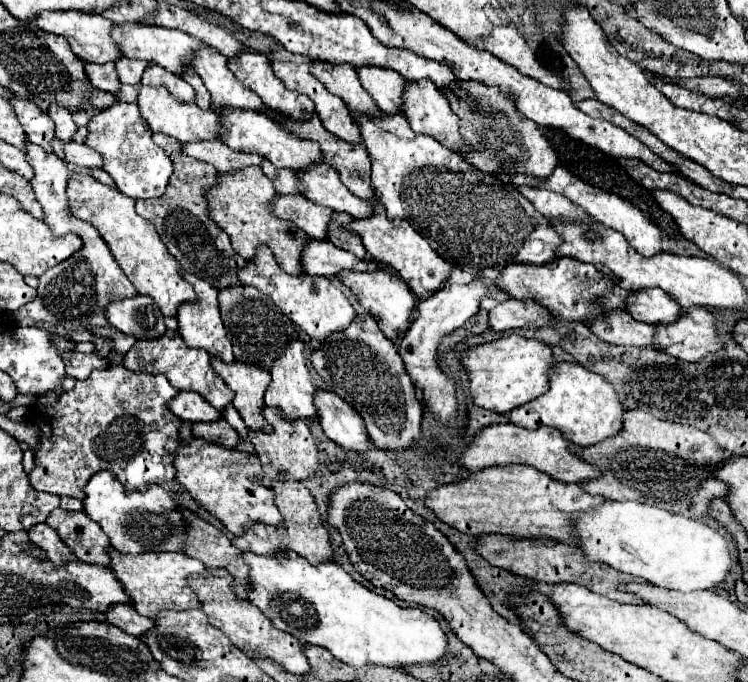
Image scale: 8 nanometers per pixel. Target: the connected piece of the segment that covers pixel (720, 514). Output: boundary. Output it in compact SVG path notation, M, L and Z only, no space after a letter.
M716 500L716 502L712 502L710 516L716 518L720 524L724 524L724 522L728 522L732 518L732 510L730 510L730 506L728 506L726 500Z

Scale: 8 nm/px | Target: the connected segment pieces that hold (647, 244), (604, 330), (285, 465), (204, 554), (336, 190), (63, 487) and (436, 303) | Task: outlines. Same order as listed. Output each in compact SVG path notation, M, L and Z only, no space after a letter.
M556 166L556 170L552 172L550 178L546 180L538 180L538 178L528 178L524 174L516 174L516 176L504 176L508 178L508 182L516 182L518 186L522 184L528 184L528 186L544 186L548 190L556 190L558 194L564 194L566 198L570 198L572 202L576 202L578 206L584 206L584 210L588 210L588 214L592 214L592 218L596 218L596 222L624 234L624 238L630 242L630 246L634 246L640 254L644 256L654 256L654 254L660 254L662 252L662 232L660 228L650 222L638 208L634 208L630 202L622 200L620 196L616 194L610 194L610 192L604 192L596 186L590 186L586 182L582 182L578 176L574 176L572 172L568 172L566 168L562 166Z
M608 314L604 322L592 322L588 326L600 340L618 344L618 346L636 346L636 348L652 348L656 326L638 322L630 314Z
M264 406L264 418L272 424L274 432L264 434L264 432L248 432L248 440L254 444L256 454L262 464L262 474L260 482L270 488L272 482L284 482L284 480L308 480L320 472L320 462L318 462L318 446L316 440L310 432L310 426L306 422L288 422L282 412L276 408Z
M184 508L184 518L188 518L190 534L188 534L188 546L184 552L188 552L192 558L204 562L208 568L224 568L234 576L234 590L236 596L246 598L250 596L250 584L248 584L248 566L242 558L242 552L236 550L232 540L220 532L214 524L202 520L192 510Z
M312 166L312 170L298 172L304 182L304 196L312 202L332 208L334 212L346 212L354 218L370 218L374 214L374 202L356 198L340 180L340 174L328 166Z
M108 366L94 370L86 380L60 396L60 400L44 410L34 412L34 424L40 428L40 450L36 466L30 474L30 484L40 492L56 496L72 496L84 500L82 488L100 470L116 472L128 488L128 460L134 460L142 450L156 452L164 466L164 480L176 478L172 460L178 448L178 428L182 420L170 412L168 402L178 396L168 378L160 374L138 374L124 366Z
M476 278L470 284L448 284L440 288L432 298L418 302L418 316L408 328L406 336L398 344L398 352L404 360L406 372L416 386L416 390L422 394L426 408L430 410L432 418L450 424L458 416L458 400L456 400L456 384L448 378L448 374L438 366L438 346L442 344L444 336L452 334L454 330L462 328L470 316L474 316L480 310L480 302L484 296L490 296L490 290L484 280Z

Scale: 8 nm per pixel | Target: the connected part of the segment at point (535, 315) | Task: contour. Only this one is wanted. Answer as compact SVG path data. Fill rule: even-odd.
M506 300L500 302L490 314L488 324L492 330L514 330L514 328L536 328L544 326L552 320L548 310L540 308L536 302L524 302L524 300Z

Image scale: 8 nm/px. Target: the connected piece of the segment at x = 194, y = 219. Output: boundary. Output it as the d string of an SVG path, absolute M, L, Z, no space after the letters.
M156 132L154 142L172 158L174 172L166 186L166 192L160 198L138 200L136 212L156 226L160 240L166 244L168 252L180 262L184 272L196 278L204 278L210 286L218 290L224 290L228 286L238 286L240 284L238 272L248 262L234 252L228 234L224 234L224 230L216 222L212 222L206 198L206 192L218 184L216 180L220 178L220 172L216 172L214 166L210 166L208 162L200 162L184 154L184 150L180 150L182 148L180 140L168 134Z

